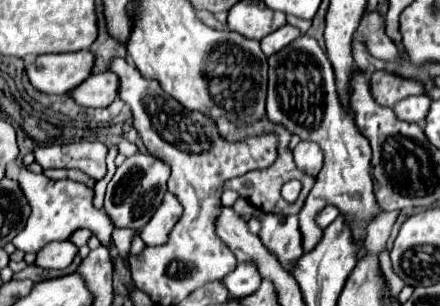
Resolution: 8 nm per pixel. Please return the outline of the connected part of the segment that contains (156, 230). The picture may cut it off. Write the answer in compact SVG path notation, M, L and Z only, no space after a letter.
M165 193L165 199L163 199L161 207L155 211L151 221L141 229L141 239L145 241L145 245L165 243L169 231L173 229L173 225L181 217L181 211L183 211L181 203L177 203L175 195Z

